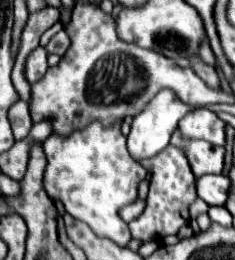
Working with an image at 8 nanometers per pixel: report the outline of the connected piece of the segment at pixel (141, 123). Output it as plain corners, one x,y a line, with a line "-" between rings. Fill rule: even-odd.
162,89
156,97
152,97
152,101
148,101
148,107
144,107
132,121
132,129
130,129
130,135
128,135
128,151
130,151
130,155
136,161
158,155
170,143
170,137
178,129
180,119
186,113
194,111
194,109
198,109
198,107
192,107
192,105
180,101
170,89

